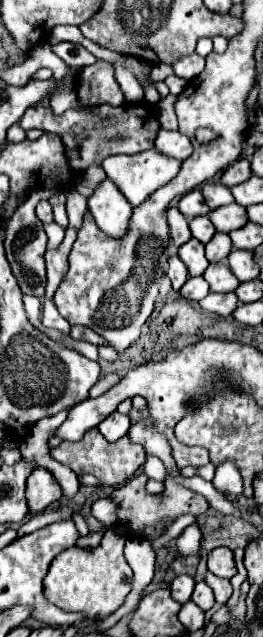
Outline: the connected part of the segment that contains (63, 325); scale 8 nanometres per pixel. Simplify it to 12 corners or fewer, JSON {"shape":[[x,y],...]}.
{"shape":[[44,301],[42,323],[70,331],[70,323],[56,311],[54,301]]}

